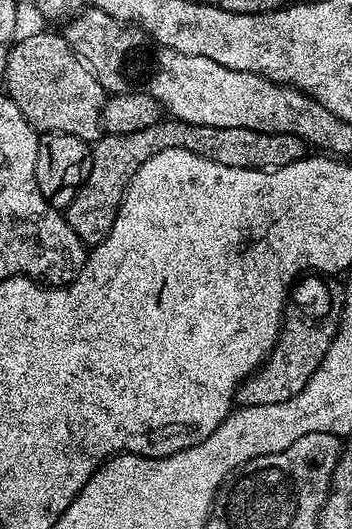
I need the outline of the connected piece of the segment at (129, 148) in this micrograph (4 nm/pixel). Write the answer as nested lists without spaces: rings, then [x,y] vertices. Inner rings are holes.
[[[171,117],[140,132],[103,133],[102,137],[93,143],[90,168],[82,180],[82,187],[64,211],[66,222],[72,232],[76,232],[83,246],[93,248],[100,245],[104,236],[108,236],[124,192],[136,176],[140,164],[156,156],[156,152],[164,152],[164,148],[184,148],[196,156],[216,160],[216,164],[224,164],[228,168],[268,171],[292,164],[308,154],[307,143],[291,134],[265,134],[248,128],[212,128],[208,124],[188,124],[181,122],[179,118]]]

